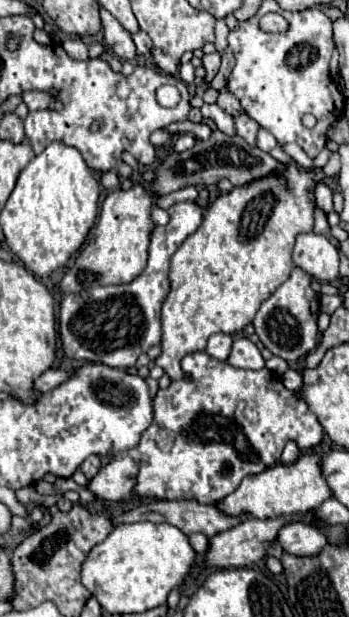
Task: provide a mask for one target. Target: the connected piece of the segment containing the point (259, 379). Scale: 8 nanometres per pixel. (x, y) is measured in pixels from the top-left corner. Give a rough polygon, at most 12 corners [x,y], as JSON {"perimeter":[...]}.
{"perimeter":[[204,351],[158,389],[138,499],[216,503],[318,419]]}

